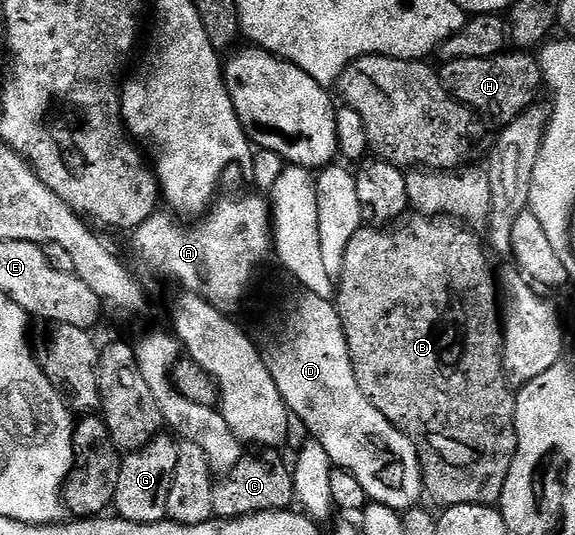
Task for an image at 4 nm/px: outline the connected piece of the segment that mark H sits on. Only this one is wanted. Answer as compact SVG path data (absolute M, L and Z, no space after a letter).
M520 49L510 51L490 57L445 62L438 71L440 80L453 99L472 108L477 116L485 120L493 119L497 125L514 121L526 108L537 102L536 94L540 87L542 91L544 73L540 69L540 59L532 56L535 54Z

